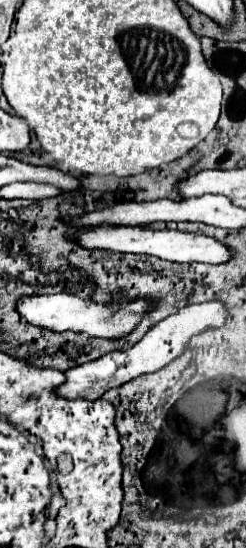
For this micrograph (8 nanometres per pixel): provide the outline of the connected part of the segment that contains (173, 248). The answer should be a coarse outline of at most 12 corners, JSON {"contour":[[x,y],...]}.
{"contour":[[142,227],[78,235],[86,249],[148,253],[178,263],[226,263],[220,241]]}

